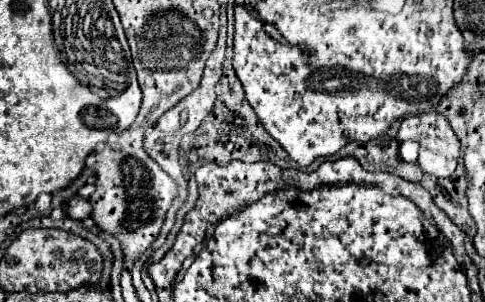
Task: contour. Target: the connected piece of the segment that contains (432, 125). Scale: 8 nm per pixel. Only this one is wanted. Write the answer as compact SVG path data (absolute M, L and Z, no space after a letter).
M431 110L425 114L417 114L417 116L407 116L401 120L401 128L397 134L397 140L415 140L419 142L419 158L417 164L429 172L435 174L437 178L451 178L455 168L457 168L457 158L459 158L459 140L453 134L449 122L445 120L445 116L439 110Z

